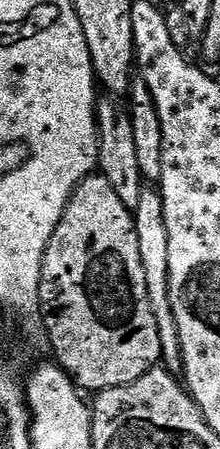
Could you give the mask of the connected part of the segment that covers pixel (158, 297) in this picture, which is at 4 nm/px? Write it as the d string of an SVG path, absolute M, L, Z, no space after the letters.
M144 186L137 209L134 211L137 249L141 249L141 265L145 268L145 285L149 293L149 305L153 309L153 318L157 321L157 333L161 336L161 363L172 375L183 374L183 354L181 337L171 304L169 293L169 229L165 229L165 205L162 190Z

